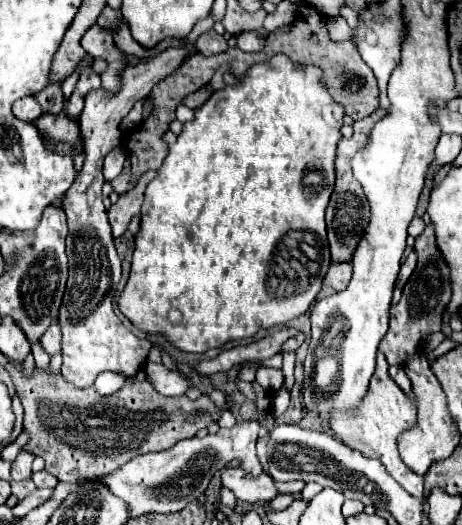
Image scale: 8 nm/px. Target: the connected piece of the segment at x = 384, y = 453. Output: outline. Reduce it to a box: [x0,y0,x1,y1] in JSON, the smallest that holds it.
[330,353,426,501]

